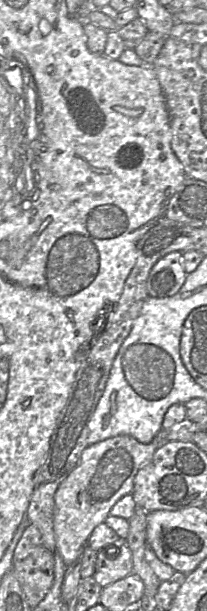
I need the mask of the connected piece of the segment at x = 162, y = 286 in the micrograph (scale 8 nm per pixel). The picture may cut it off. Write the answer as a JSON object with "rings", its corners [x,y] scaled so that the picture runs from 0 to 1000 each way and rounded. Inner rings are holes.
{"rings":[[[831,411],[739,434],[705,462],[715,484],[797,488],[860,480],[903,452],[879,416]]]}

